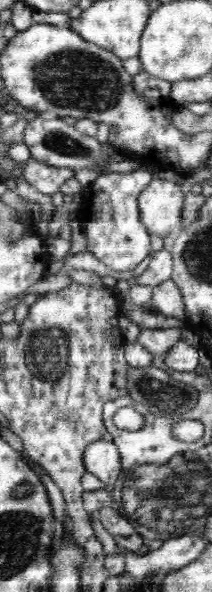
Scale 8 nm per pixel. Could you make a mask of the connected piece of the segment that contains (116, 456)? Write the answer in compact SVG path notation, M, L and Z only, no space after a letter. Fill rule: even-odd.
M96 440L84 450L86 472L94 474L106 485L113 485L121 472L121 457L113 441Z

